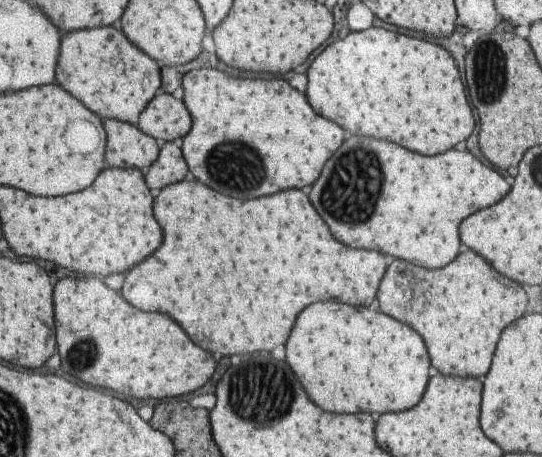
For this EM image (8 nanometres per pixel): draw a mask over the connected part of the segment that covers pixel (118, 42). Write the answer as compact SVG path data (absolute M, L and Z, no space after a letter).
M119 27L72 30L61 36L61 55L57 63L55 82L63 88L66 87L66 91L70 91L72 95L78 95L78 99L82 99L82 103L86 103L90 111L98 111L98 115L102 115L104 119L110 117L137 127L146 106L156 97L157 92L161 91L161 79L161 65L157 60L146 55Z

